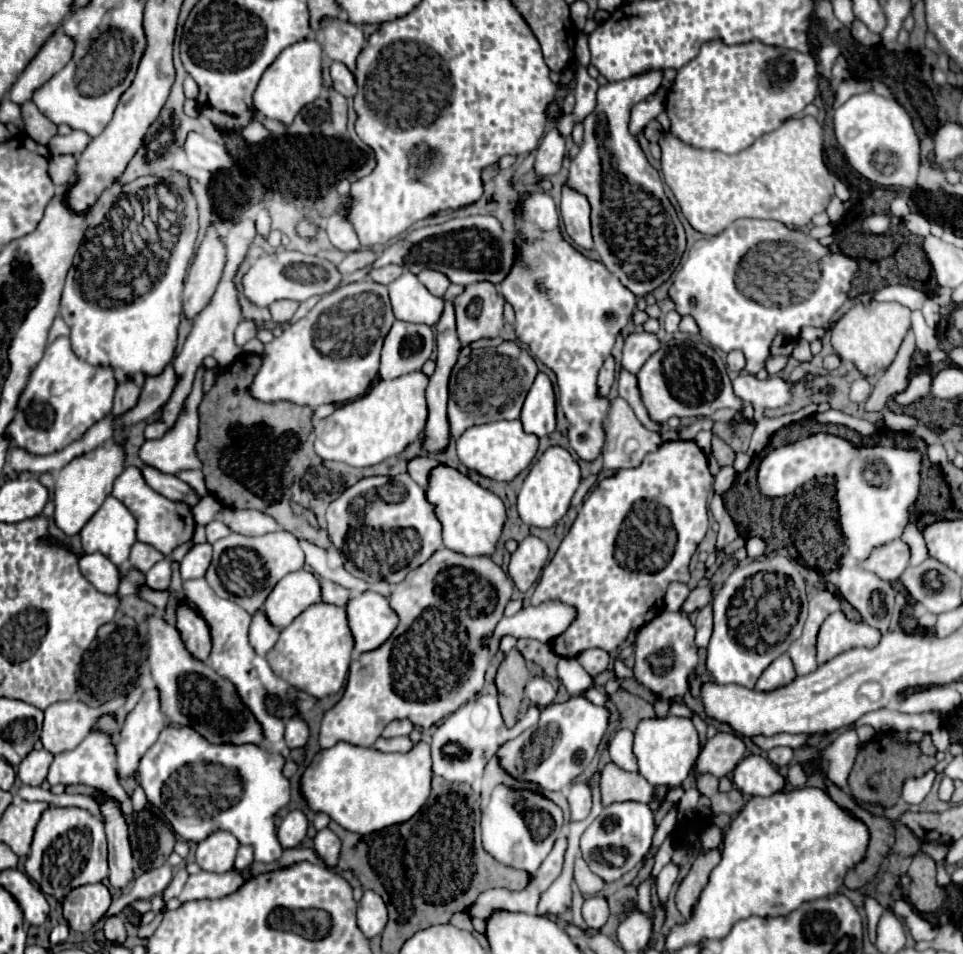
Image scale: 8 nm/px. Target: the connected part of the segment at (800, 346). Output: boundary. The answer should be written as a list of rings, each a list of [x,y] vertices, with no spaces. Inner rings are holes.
[[[800,340],[796,344],[796,360],[798,362],[812,362],[812,358],[814,358],[814,354],[810,352],[810,344],[806,340]]]

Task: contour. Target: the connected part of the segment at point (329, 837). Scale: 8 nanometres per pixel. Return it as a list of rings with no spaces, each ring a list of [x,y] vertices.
[[[322,828],[316,834],[314,846],[316,846],[316,854],[322,858],[324,864],[336,866],[338,854],[340,854],[340,840],[338,840],[338,836],[330,828]]]

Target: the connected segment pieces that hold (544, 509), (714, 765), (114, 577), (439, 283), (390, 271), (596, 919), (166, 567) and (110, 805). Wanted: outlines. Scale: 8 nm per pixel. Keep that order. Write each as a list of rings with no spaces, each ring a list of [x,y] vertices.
[[[550,446],[530,468],[520,494],[518,494],[518,514],[524,524],[538,528],[552,528],[570,508],[570,500],[580,484],[580,466],[574,462],[568,450],[560,446]]]
[[[718,732],[708,740],[706,748],[700,752],[696,760],[696,774],[710,772],[716,778],[728,776],[734,766],[744,758],[746,746],[740,736],[730,732]]]
[[[84,554],[80,558],[80,570],[82,574],[104,594],[118,594],[120,584],[120,572],[118,568],[106,560],[102,554]]]
[[[422,270],[418,274],[418,280],[428,288],[430,294],[434,296],[444,296],[444,292],[450,286],[450,280],[446,280],[446,276],[442,276],[442,272],[434,272],[434,270]]]
[[[388,264],[388,266],[384,266],[384,268],[374,268],[374,270],[370,270],[368,276],[370,276],[374,282],[378,282],[378,284],[390,284],[390,282],[394,282],[402,272],[404,272],[402,266]]]
[[[592,896],[592,898],[586,898],[584,900],[584,906],[582,906],[582,916],[586,920],[586,924],[594,930],[600,930],[608,916],[610,916],[610,910],[608,910],[608,902],[604,896]]]
[[[162,560],[158,562],[148,574],[146,574],[146,586],[150,590],[166,590],[168,584],[170,584],[170,576],[172,576],[172,570],[170,570],[170,562],[168,560]]]
[[[114,800],[104,802],[102,814],[106,818],[106,836],[108,836],[108,862],[110,862],[110,884],[114,888],[126,888],[134,880],[134,860],[128,840],[128,826],[122,818],[122,812],[116,808]]]

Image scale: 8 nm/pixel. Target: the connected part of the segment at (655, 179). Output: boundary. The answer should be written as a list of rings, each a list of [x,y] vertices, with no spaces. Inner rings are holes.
[[[650,70],[644,74],[630,76],[620,82],[612,82],[606,86],[600,86],[598,90],[598,104],[596,110],[586,116],[584,120],[584,144],[580,146],[578,156],[570,162],[566,186],[580,192],[588,198],[590,204],[590,220],[592,220],[592,236],[594,236],[594,250],[600,258],[600,262],[620,278],[620,282],[638,298],[658,288],[662,282],[666,282],[672,274],[672,268],[678,264],[680,256],[686,248],[686,236],[682,222],[676,216],[674,206],[664,194],[664,186],[660,180],[660,174],[648,164],[638,140],[628,132],[628,118],[630,108],[644,100],[646,96],[654,94],[662,82],[662,70]]]

